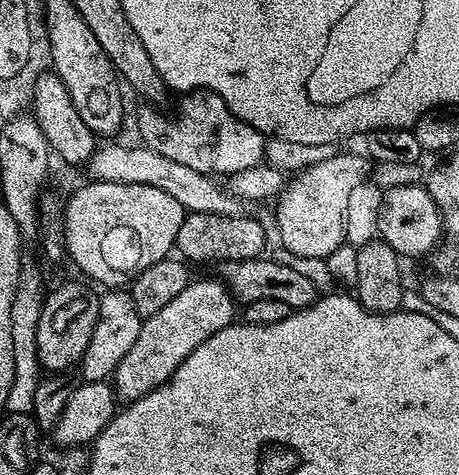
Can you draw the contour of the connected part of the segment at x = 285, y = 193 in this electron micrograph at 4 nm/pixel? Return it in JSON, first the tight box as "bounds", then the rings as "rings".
{"bounds":[275,152,364,259],"rings":[[[340,152],[334,159],[322,160],[297,173],[280,191],[275,203],[279,245],[298,256],[325,259],[339,246],[345,245],[348,209],[352,206],[352,193],[364,178],[364,162],[363,157]]]}

